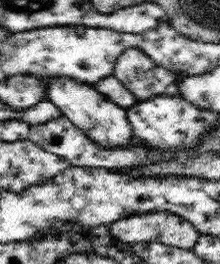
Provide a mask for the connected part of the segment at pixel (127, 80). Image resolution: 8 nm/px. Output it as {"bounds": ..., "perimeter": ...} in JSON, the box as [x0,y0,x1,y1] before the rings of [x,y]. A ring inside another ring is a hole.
{"bounds":[112,48,178,101],"perimeter":[[[137,48],[124,50],[116,64],[114,64],[112,74],[137,98],[138,101],[164,95],[171,84],[178,81],[177,76],[171,71],[158,66],[149,56],[146,56]]]}

